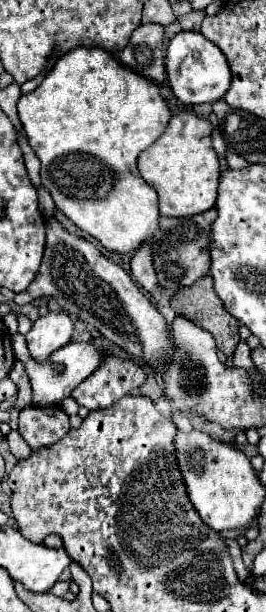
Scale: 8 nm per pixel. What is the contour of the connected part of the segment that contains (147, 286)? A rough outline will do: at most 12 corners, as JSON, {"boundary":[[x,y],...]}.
{"boundary":[[149,245],[133,255],[131,273],[145,291],[159,287]]}

